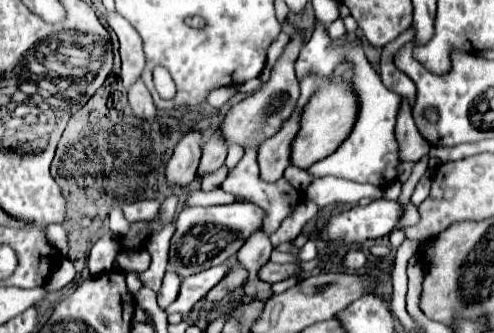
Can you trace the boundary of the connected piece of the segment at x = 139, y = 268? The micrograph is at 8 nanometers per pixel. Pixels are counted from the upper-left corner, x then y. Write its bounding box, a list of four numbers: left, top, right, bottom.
[116,250,150,272]

